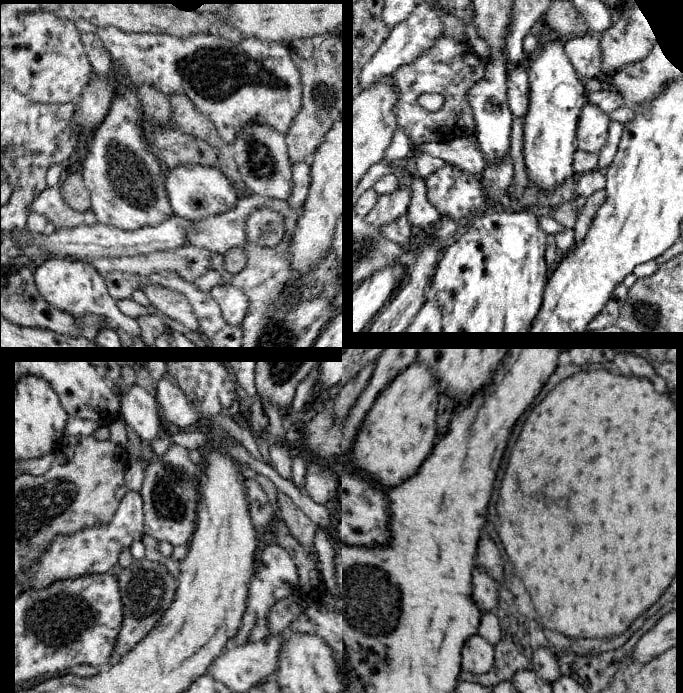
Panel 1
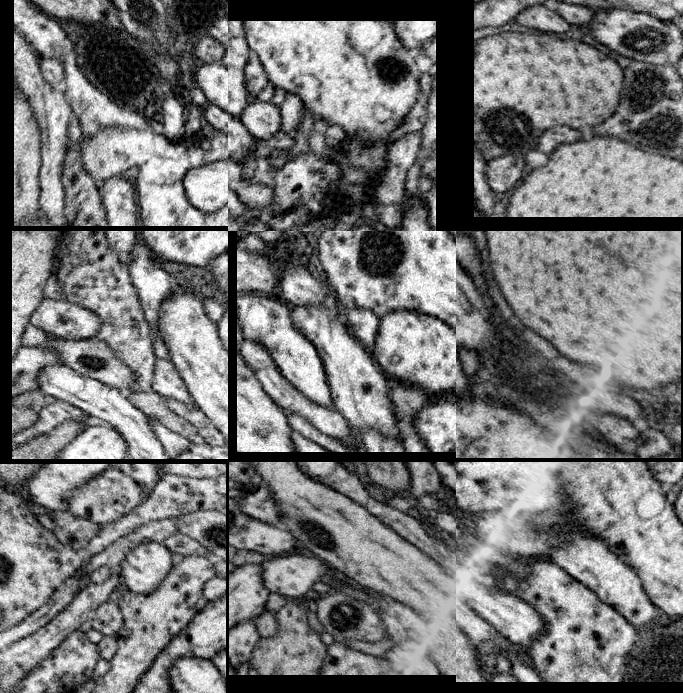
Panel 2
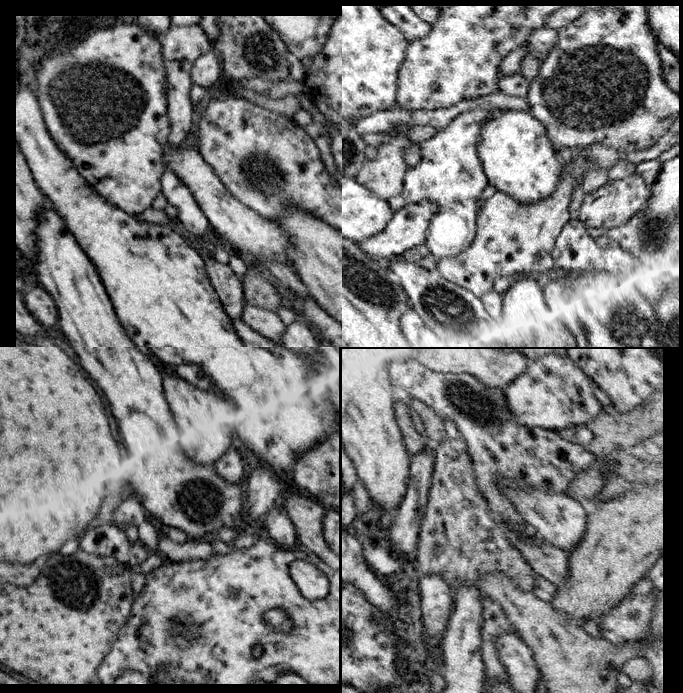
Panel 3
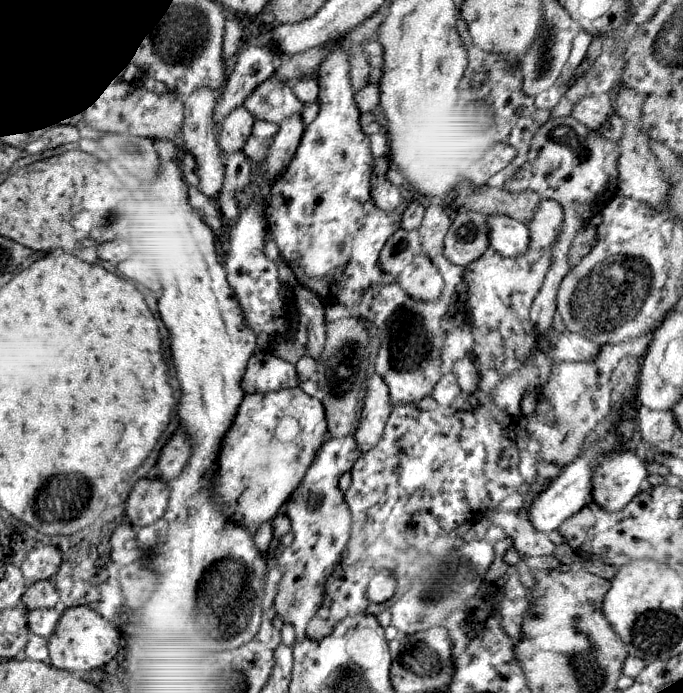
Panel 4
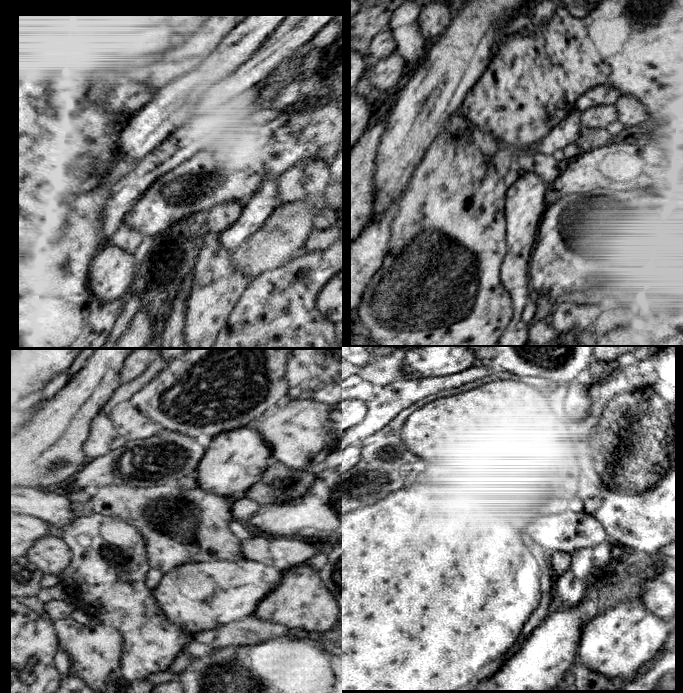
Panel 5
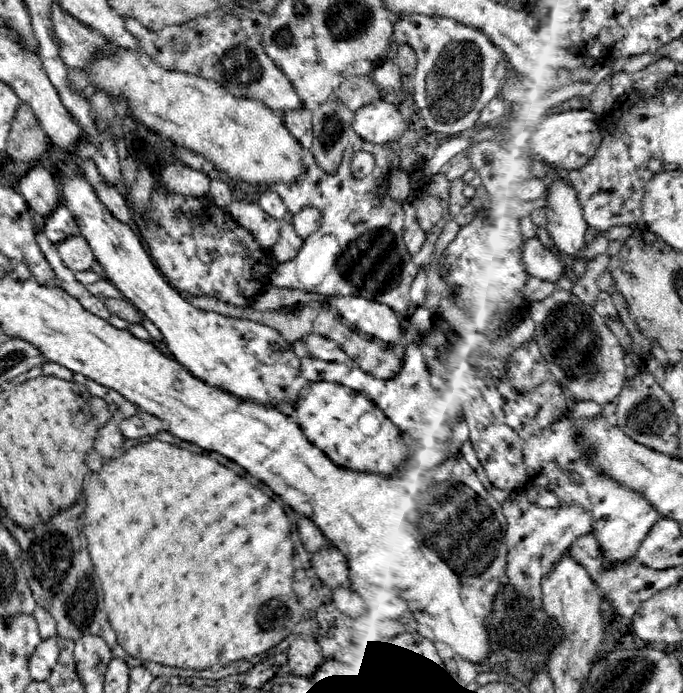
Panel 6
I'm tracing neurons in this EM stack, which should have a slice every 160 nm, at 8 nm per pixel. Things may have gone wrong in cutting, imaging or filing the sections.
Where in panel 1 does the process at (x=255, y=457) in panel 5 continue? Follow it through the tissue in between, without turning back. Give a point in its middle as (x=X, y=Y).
(x=75, y=288)

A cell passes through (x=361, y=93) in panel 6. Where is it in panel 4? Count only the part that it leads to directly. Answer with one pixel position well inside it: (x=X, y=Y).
(x=519, y=205)

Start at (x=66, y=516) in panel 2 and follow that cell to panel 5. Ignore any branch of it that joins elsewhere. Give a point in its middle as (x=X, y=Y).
(x=279, y=485)

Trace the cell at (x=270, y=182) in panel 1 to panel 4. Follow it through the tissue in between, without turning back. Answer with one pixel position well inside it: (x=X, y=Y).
(x=467, y=238)

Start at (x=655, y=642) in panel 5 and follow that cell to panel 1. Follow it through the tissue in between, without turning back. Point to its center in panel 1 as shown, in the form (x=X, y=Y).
(x=396, y=435)

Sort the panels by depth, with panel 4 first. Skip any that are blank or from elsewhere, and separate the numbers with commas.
4, 6, 1, 2, 3, 5

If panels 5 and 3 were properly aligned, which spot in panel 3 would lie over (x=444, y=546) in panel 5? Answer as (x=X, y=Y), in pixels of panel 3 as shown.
(x=35, y=494)

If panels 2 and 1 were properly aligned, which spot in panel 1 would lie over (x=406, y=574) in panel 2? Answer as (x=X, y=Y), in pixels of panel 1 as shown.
(x=224, y=519)

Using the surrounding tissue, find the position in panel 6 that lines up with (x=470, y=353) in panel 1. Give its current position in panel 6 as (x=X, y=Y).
(x=255, y=393)

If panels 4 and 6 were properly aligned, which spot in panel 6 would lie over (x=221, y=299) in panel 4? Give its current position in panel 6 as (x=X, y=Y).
(x=204, y=383)

